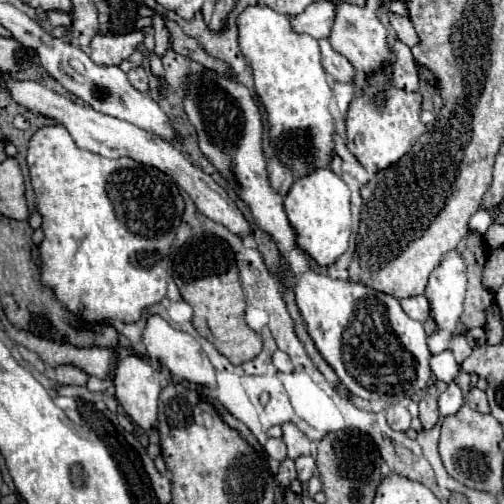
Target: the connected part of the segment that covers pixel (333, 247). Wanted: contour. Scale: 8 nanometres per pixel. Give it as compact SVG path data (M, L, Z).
M318 169L302 179L296 179L286 193L284 209L290 223L298 231L298 245L322 267L336 263L336 259L346 251L352 227L350 215L350 189L346 183L330 169Z

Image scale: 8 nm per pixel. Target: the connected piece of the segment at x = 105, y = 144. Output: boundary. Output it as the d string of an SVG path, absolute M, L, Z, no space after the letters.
M2 77L4 83L6 83L6 89L10 91L10 95L14 97L16 103L24 105L26 109L34 111L34 113L40 113L44 117L52 117L56 119L58 123L62 123L70 135L74 137L76 145L80 149L88 149L88 151L94 151L94 153L100 153L104 157L110 157L110 159L118 159L118 157L130 157L138 163L144 163L144 165L150 165L150 167L156 167L160 171L164 171L166 175L174 177L174 181L190 195L190 199L194 201L194 205L198 207L198 211L202 215L206 215L208 219L216 221L216 223L222 223L224 227L228 227L234 235L238 237L246 237L246 235L252 235L252 225L246 221L246 217L242 215L242 211L236 207L236 203L232 201L230 203L230 197L226 193L224 187L220 187L210 175L206 175L202 169L198 169L178 147L174 147L172 143L166 143L162 137L150 133L150 131L142 131L140 127L134 127L132 123L126 123L126 121L120 121L120 119L114 119L110 115L104 115L104 113L98 113L94 111L90 105L80 105L80 103L74 103L72 99L64 97L64 95L58 95L50 89L46 89L44 85L36 83L36 81L14 81L14 79L8 79L8 77Z

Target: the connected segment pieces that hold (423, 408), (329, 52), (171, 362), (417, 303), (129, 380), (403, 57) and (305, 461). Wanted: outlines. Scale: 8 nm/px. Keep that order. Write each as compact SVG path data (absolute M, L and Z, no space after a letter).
M434 381L432 387L428 389L428 395L424 393L424 397L420 399L420 421L424 425L424 429L432 429L440 417L438 413L438 397L440 393L446 389L446 383L438 383Z
M320 39L320 51L322 51L322 65L334 81L338 81L338 83L352 83L354 81L356 71L352 67L352 63L344 55L338 55L330 47L328 39Z
M150 315L148 321L146 321L146 327L144 327L144 333L142 333L142 343L146 345L146 355L152 361L158 359L162 365L166 365L176 381L192 381L196 385L202 385L202 387L210 389L210 391L216 389L214 369L212 369L206 353L202 351L200 343L190 333L172 327L160 315Z
M416 295L416 297L408 297L408 299L402 299L402 309L406 311L406 315L410 315L412 319L424 323L430 315L430 303L424 295Z
M138 355L122 357L114 369L112 381L118 403L132 421L142 429L154 427L158 423L158 395L162 387L154 379L152 365Z
M396 41L396 45L392 45L392 53L394 53L396 61L392 67L390 83L404 91L416 91L420 79L418 79L418 71L416 71L410 49L406 45L402 45L400 41Z
M300 457L300 459L296 459L296 471L298 471L298 479L300 479L300 483L302 483L302 489L304 489L304 495L308 495L308 481L310 481L310 477L314 475L314 471L316 471L316 461L314 461L314 457Z

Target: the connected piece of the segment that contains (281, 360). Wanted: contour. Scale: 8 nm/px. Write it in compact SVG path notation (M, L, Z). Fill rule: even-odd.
M276 351L276 353L272 355L272 363L274 363L276 369L282 371L282 373L292 373L292 369L294 369L290 357L288 357L284 351Z

